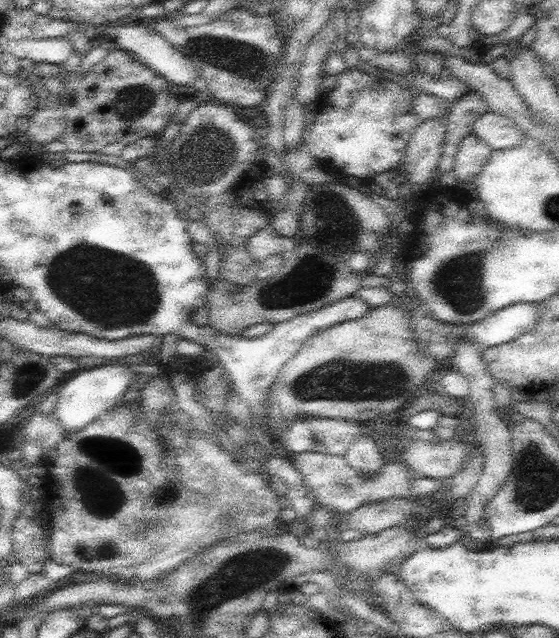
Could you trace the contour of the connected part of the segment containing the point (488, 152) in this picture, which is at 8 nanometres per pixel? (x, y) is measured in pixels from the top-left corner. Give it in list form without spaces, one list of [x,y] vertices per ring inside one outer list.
[[[470,134],[464,138],[455,159],[453,169],[457,178],[464,183],[474,181],[476,176],[484,170],[495,150],[488,142],[481,140],[476,134]]]

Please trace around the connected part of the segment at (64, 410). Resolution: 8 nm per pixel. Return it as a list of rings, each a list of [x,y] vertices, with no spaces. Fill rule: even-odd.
[[[105,364],[74,375],[70,382],[57,389],[58,402],[53,410],[56,420],[64,424],[67,433],[80,432],[86,424],[94,422],[118,405],[136,377],[137,374],[132,372],[129,364]]]

